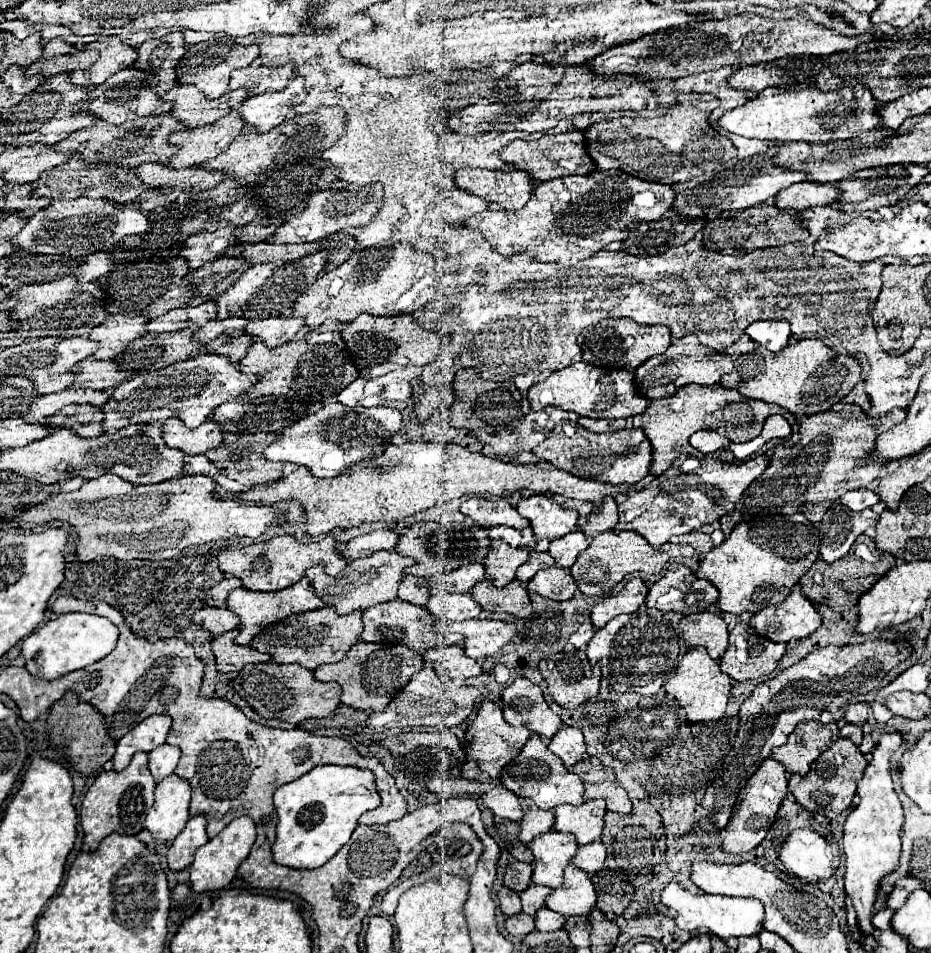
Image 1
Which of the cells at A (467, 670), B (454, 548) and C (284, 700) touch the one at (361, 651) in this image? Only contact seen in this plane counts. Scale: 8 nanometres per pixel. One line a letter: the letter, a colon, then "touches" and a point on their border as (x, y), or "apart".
A: touches (423, 657)
B: apart
C: touches (330, 681)

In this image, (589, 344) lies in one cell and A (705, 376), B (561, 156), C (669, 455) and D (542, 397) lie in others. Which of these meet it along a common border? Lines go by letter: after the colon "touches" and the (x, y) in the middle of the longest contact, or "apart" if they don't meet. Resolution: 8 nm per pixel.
A: touches (655, 354)
B: apart
C: apart
D: touches (607, 367)

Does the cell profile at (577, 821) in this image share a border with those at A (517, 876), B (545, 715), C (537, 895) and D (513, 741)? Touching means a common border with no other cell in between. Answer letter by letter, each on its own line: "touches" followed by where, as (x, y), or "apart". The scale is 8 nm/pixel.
A: apart
B: apart
C: apart
D: apart

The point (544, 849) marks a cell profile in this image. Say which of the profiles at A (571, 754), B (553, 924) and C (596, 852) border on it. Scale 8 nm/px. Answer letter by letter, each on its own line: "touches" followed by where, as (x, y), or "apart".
A: apart
B: apart
C: touches (575, 854)

